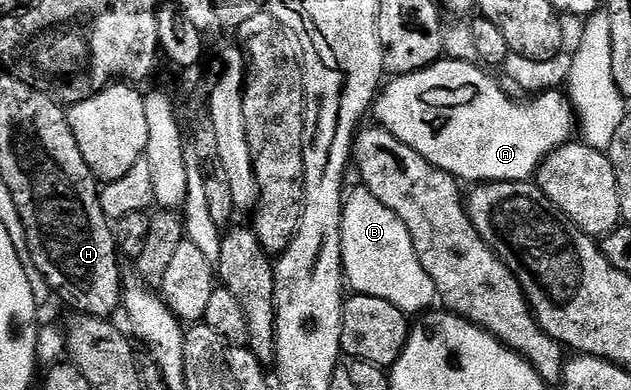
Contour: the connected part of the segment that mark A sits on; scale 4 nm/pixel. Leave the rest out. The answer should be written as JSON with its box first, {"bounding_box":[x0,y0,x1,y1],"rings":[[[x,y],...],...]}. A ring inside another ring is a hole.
{"bounding_box":[373,57,577,185],"rings":[[[444,57],[439,62],[434,63],[432,67],[426,67],[417,73],[409,73],[408,75],[392,78],[390,80],[391,84],[388,82],[380,90],[373,104],[373,115],[379,118],[376,119],[378,126],[385,128],[389,133],[393,133],[393,137],[397,137],[402,143],[409,145],[409,149],[421,153],[421,157],[425,157],[425,161],[429,161],[434,167],[441,169],[445,173],[454,175],[460,181],[466,181],[468,179],[471,185],[482,185],[485,183],[522,183],[530,180],[538,172],[539,166],[543,164],[543,159],[546,155],[553,153],[572,138],[571,130],[574,132],[577,127],[576,113],[571,106],[571,100],[559,89],[536,94],[531,99],[532,103],[515,103],[519,101],[504,93],[500,80],[498,78],[494,79],[491,75],[494,74],[488,73],[482,66],[476,65],[474,62],[464,63],[461,60]]]}

